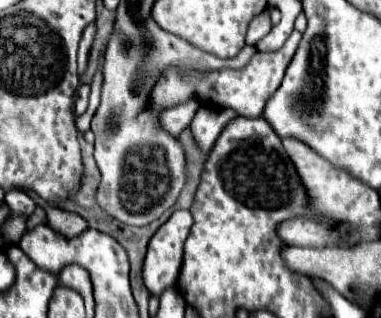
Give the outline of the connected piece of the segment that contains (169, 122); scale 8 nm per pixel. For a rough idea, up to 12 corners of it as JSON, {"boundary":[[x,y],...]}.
{"boundary":[[196,99],[160,115],[162,129],[180,135],[202,105]]}

